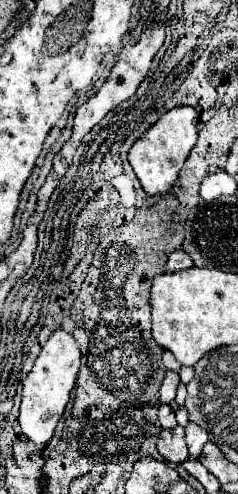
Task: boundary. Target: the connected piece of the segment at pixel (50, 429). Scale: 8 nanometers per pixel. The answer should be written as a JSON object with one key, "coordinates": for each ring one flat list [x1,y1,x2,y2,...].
{"coordinates":[[57,329,43,345,33,369,29,371,23,383,23,399,21,399,21,413,19,413,19,425,31,441,47,443,53,437,55,425,69,403,71,389,75,387,79,361,81,361,79,345,73,339,73,335,65,333,63,329]]}

